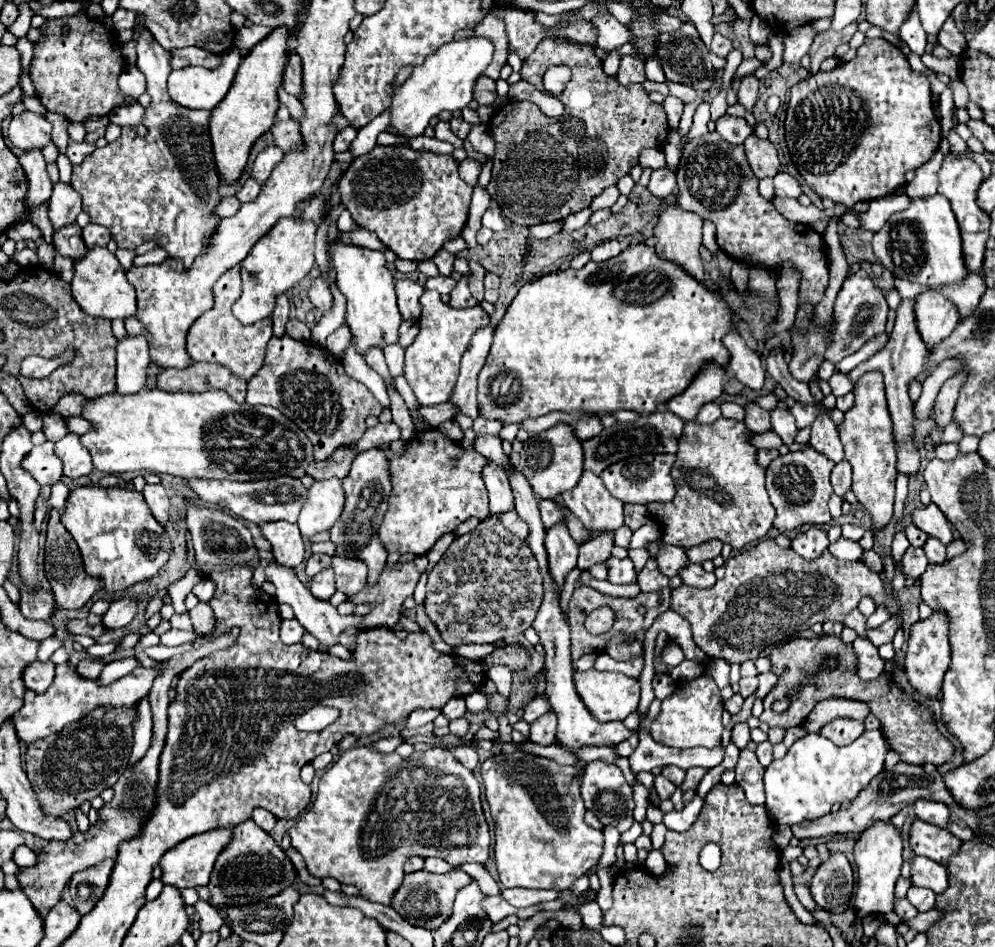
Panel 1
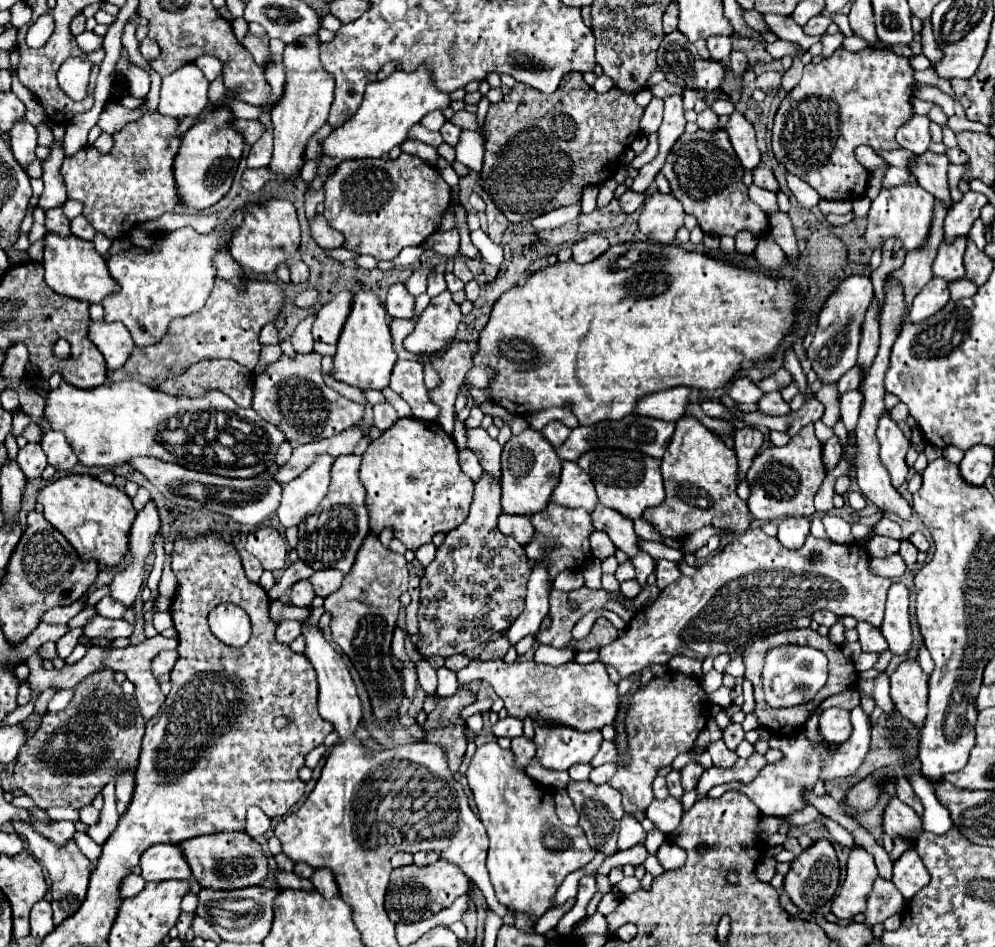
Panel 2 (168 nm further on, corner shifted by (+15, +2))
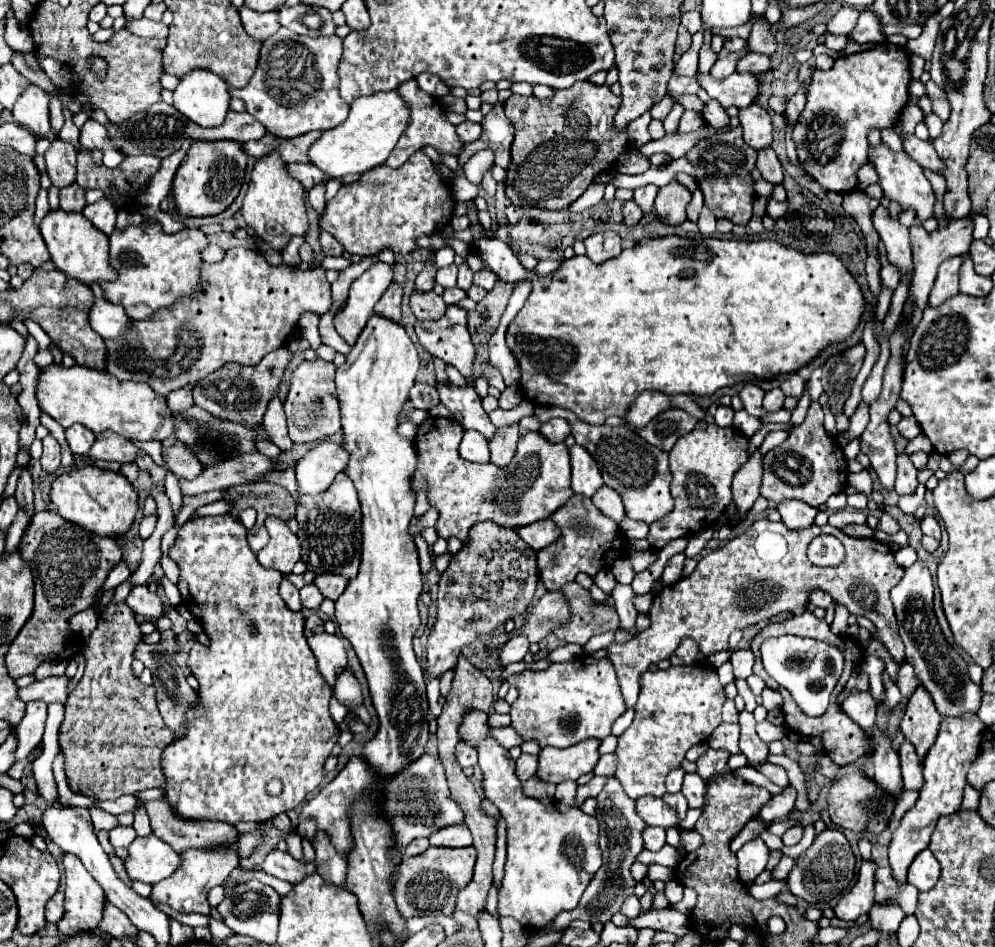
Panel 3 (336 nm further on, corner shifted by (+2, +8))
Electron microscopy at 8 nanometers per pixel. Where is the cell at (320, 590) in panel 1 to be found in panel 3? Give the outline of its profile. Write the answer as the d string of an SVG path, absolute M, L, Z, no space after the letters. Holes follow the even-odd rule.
M306 585L300 589L300 599L302 599L302 607L306 609L318 609L322 599L322 593L314 587L314 585Z

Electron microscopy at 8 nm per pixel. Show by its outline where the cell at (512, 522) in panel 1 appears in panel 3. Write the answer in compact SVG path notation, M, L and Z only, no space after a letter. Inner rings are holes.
M544 519L542 523L532 523L530 527L522 527L518 535L530 545L532 551L540 551L548 545L552 545L560 537L560 529L554 525L552 519Z

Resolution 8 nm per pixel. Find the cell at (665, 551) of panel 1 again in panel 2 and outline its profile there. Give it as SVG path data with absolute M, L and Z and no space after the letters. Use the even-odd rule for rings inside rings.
M597 505L597 511L591 513L591 519L593 519L595 529L605 531L611 537L611 541L615 543L615 547L625 551L629 555L629 559L641 551L639 537L633 531L633 521L629 517L621 515L615 509Z

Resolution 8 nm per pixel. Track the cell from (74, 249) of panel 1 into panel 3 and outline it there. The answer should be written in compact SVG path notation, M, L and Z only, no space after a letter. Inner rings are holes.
M72 183L70 187L64 187L60 189L60 207L64 211L82 211L82 207L86 205L86 199L84 199L84 189L78 187L78 183Z

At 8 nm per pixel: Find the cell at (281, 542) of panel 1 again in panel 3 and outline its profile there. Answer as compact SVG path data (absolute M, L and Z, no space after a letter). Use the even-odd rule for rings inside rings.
M268 515L264 525L270 533L270 541L264 549L258 551L260 565L266 569L276 569L282 575L292 573L292 567L296 565L296 561L300 561L298 537L288 529L282 519L274 515Z

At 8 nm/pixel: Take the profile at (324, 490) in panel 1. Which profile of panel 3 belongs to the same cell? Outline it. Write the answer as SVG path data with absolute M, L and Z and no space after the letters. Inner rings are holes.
M324 441L312 447L296 461L298 489L306 495L318 495L330 487L334 477L346 469L346 451L338 443Z

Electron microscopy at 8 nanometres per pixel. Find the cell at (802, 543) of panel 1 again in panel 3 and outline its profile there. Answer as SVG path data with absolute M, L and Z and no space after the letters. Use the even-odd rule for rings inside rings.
M786 499L780 501L776 505L778 513L782 515L782 521L786 523L786 527L790 529L802 529L802 527L810 527L814 523L814 517L818 513L818 509L810 507L808 503L802 503L798 499Z

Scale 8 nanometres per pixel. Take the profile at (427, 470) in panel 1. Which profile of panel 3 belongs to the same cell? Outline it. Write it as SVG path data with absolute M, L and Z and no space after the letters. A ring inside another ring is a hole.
M428 417L416 435L416 449L418 449L418 471L414 473L414 489L418 491L422 485L428 485L428 499L430 505L438 509L440 517L436 523L436 531L440 537L450 539L458 537L462 543L468 541L470 529L480 521L494 521L506 529L520 529L524 525L548 519L556 509L560 509L574 491L570 489L570 455L564 443L550 443L542 439L538 431L528 431L520 437L518 449L514 459L503 469L489 463L472 463L458 455L459 444L464 434L460 423L452 419Z

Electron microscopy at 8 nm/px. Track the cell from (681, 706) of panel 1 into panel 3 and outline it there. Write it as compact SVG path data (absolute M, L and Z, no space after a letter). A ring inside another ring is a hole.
M692 665L692 667L668 667L666 671L646 671L640 681L640 697L634 707L636 717L634 723L624 731L624 735L618 739L618 769L616 777L620 779L626 795L630 799L638 799L642 795L654 795L662 797L666 793L664 779L672 769L678 769L684 761L686 751L696 745L704 743L712 731L722 723L722 705L726 701L726 693L722 683L718 681L716 669L710 665Z

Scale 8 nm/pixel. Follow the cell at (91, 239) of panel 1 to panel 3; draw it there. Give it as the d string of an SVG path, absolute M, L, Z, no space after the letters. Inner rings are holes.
M106 197L96 201L96 203L92 203L92 205L86 205L82 213L84 213L86 219L90 219L94 223L96 229L100 229L106 235L110 235L110 231L114 231L114 227L116 227L116 213L118 213L118 209Z

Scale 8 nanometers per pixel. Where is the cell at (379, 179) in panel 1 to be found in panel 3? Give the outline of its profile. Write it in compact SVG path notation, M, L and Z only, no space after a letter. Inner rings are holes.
M424 151L414 153L402 167L378 167L374 171L366 171L358 183L342 185L334 199L330 199L318 219L318 227L334 235L346 253L358 255L376 255L384 245L388 245L396 255L408 255L416 249L416 237L420 235L434 235L442 227L446 227L454 213L454 197L452 187L442 181Z

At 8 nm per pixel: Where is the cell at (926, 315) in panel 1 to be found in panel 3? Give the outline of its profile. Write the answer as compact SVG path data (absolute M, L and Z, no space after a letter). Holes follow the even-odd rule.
M950 257L950 259L946 259L946 263L940 265L936 283L934 283L932 293L930 293L930 305L932 307L942 305L944 299L948 299L948 297L958 293L958 271L960 271L960 265L962 265L962 257Z

